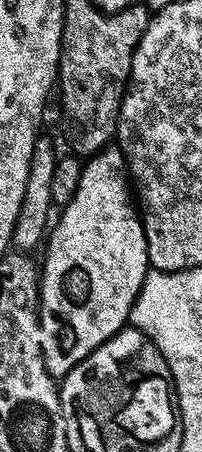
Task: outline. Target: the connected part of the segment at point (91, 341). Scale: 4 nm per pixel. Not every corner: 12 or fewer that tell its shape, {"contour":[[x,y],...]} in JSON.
{"contour":[[99,151],[45,242],[56,380],[128,325],[151,261],[129,171]]}

